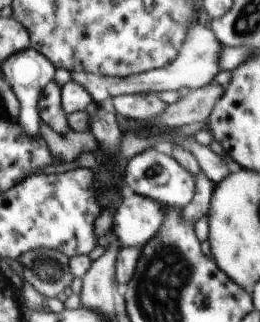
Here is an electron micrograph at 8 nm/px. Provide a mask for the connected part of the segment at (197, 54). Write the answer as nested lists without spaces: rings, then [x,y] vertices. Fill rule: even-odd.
[[[200,21],[192,22],[188,32],[186,32],[184,46],[180,48],[178,56],[164,68],[143,72],[138,76],[127,76],[126,78],[102,76],[101,74],[87,72],[71,72],[70,76],[72,76],[72,81],[78,82],[82,88],[86,88],[90,92],[90,96],[94,98],[94,102],[98,104],[109,104],[111,99],[120,95],[160,93],[162,91],[177,91],[180,88],[192,90],[215,82],[215,77],[222,72],[222,68],[220,68],[222,48],[224,46],[221,42],[218,42],[218,38],[216,38],[212,29],[202,26]]]

